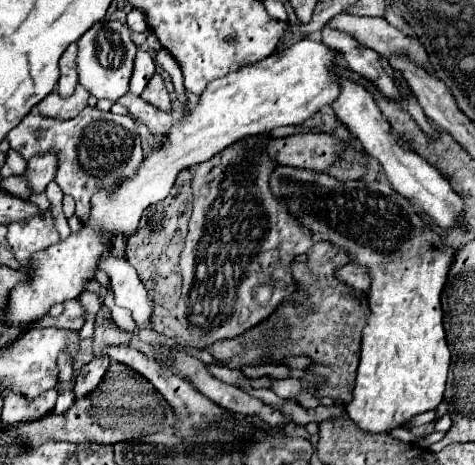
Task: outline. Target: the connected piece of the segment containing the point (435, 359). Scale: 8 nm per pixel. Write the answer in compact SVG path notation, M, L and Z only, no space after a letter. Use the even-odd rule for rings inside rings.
M280 165L270 177L270 189L274 191L274 195L284 199L290 211L298 215L298 219L302 219L302 223L306 223L306 227L310 227L310 231L314 231L316 237L346 249L352 263L364 265L370 271L372 313L368 325L364 327L354 399L346 405L350 419L366 433L376 435L390 433L398 427L406 427L406 423L412 417L436 409L442 403L450 367L450 351L442 327L440 295L446 283L446 271L450 271L450 259L454 259L454 249L446 247L440 241L438 233L434 233L432 229L424 229L422 217L414 211L410 201L398 195L388 183L340 183L324 173Z

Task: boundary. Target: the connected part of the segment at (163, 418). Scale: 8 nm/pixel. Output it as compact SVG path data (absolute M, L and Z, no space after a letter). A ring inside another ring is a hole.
M112 361L100 385L90 395L76 399L66 413L52 413L48 417L42 417L40 421L18 425L18 431L28 437L30 447L36 447L36 443L42 443L46 439L62 439L70 443L96 441L104 445L114 445L118 441L134 439L138 435L158 433L164 427L174 427L176 421L178 419L174 411L170 411L170 405L166 403L166 399L162 399L162 395L158 395L158 391L154 391L150 381L134 375L134 371L124 363Z

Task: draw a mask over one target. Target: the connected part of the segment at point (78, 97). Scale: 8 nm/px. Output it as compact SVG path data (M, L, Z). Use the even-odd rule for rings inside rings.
M78 85L72 97L62 99L62 97L58 97L56 93L50 93L44 101L40 101L40 103L36 105L36 109L38 109L38 113L40 113L42 117L48 117L48 119L56 119L56 121L72 119L72 117L78 115L78 111L82 111L82 109L80 109L82 97L84 97L84 107L86 107L90 95L88 95L88 91L86 91L82 85Z

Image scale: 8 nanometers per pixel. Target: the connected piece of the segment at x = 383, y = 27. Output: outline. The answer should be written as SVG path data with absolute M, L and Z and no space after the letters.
M338 13L334 19L328 21L328 27L350 35L364 47L376 51L380 57L390 57L390 53L402 51L402 55L410 55L414 63L422 63L422 67L426 69L430 65L426 63L426 51L422 51L418 39L404 35L382 17L358 17L358 15Z

